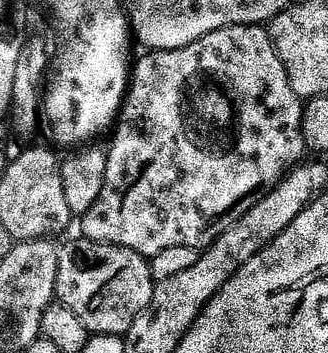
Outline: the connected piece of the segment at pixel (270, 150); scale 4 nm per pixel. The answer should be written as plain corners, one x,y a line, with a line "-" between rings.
262,25
225,27
216,33
208,33
208,37
204,37
184,49
151,50
143,55
143,59
135,67
133,64
126,101
122,104
120,118
116,123
118,136
114,139
114,145
108,149
108,173
104,177
104,189
100,189
100,197
96,201
96,205
92,205
92,209
88,209
88,213
81,216
80,219
82,231
86,234
83,236
91,243
111,243
114,247
132,249
147,257
164,253
164,249
211,247
218,240
219,232
223,230
227,221
247,215
266,194
278,188
278,184
286,178
291,169
303,162
304,156
307,154
302,132
303,100
299,99
292,89
290,78
280,61
270,32

